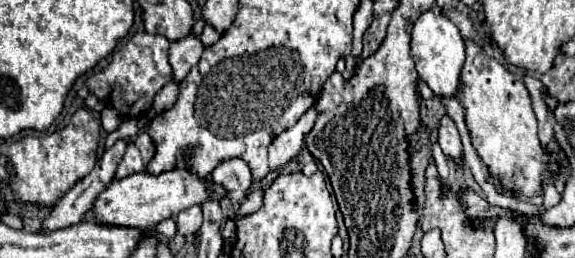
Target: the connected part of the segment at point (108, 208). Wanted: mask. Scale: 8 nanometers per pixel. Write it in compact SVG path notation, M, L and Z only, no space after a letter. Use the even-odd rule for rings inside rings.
M170 170L160 176L138 172L122 180L114 178L94 200L92 212L94 212L94 222L102 226L108 224L108 226L120 226L120 228L148 230L166 218L174 218L180 210L188 206L202 204L210 196L216 196L216 198L224 196L224 188L210 184L206 180L200 180L192 170Z

